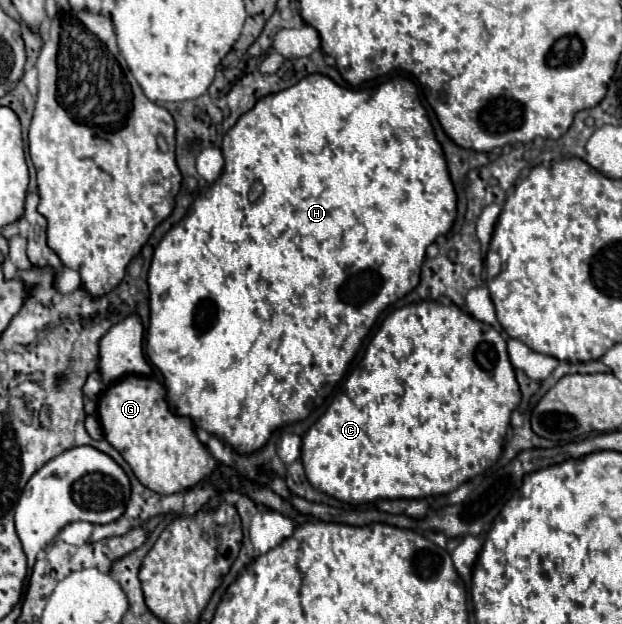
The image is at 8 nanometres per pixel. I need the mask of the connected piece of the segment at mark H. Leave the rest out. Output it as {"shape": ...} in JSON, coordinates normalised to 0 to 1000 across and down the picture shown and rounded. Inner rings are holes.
{"shape":[[[495,119],[479,135],[418,157],[402,179],[389,183],[376,205],[363,212],[357,247],[363,266],[354,288],[334,311],[309,324],[302,343],[260,381],[248,404],[238,436],[241,526],[235,561],[244,583],[264,599],[277,657],[305,667],[315,683],[347,696],[386,728],[395,728],[421,718],[437,692],[492,670],[498,660],[495,644],[518,622],[534,622],[547,612],[608,506],[672,458],[685,397],[730,359],[733,308],[714,244],[672,160],[669,135],[650,122],[617,131],[611,141],[553,141],[521,119]],[[412,288],[421,292],[424,308],[412,324],[402,324],[399,308]]]}

